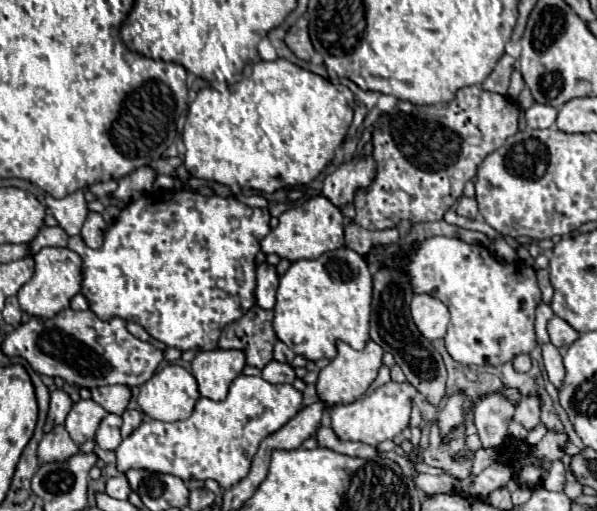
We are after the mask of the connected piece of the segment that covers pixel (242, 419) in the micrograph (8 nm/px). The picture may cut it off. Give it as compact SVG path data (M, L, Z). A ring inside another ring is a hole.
M240 374L222 402L214 402L210 398L200 398L194 406L194 412L186 420L178 422L160 422L154 418L146 418L122 444L116 448L116 468L118 472L128 472L130 468L144 468L150 472L162 472L182 478L184 482L190 482L190 478L196 480L216 480L222 490L234 486L240 482L252 464L252 456L258 450L258 444L270 434L280 430L290 418L296 416L296 412L302 406L302 392L298 392L292 384L270 384L260 376L244 376Z

